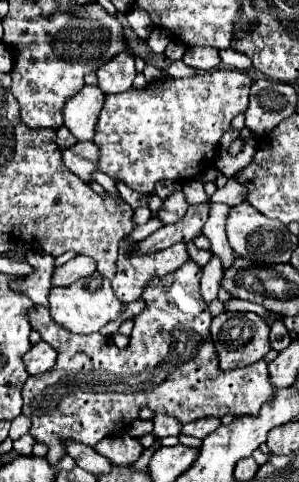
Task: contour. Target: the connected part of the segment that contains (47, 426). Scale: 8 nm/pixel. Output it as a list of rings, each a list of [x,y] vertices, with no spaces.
[[[193,260],[165,278],[153,278],[141,296],[147,308],[135,316],[129,346],[123,350],[99,332],[71,334],[55,326],[45,306],[29,312],[33,330],[57,352],[55,366],[43,376],[29,376],[23,386],[23,416],[31,420],[29,434],[49,448],[45,458],[51,466],[67,452],[67,440],[95,446],[105,436],[127,430],[143,406],[189,424],[207,416],[259,414],[261,406],[275,398],[277,388],[271,386],[265,360],[237,370],[219,368],[209,334],[213,316],[199,294],[199,278],[201,266]]]

